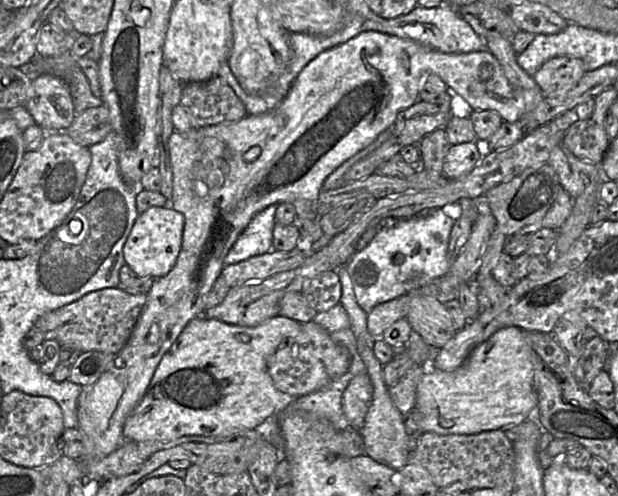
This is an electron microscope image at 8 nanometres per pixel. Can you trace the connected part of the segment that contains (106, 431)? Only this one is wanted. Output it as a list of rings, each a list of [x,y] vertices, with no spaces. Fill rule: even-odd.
[[[366,31],[362,32],[359,35],[351,38],[347,42],[338,45],[336,47],[330,48],[321,52],[317,57],[315,57],[297,76],[293,82],[288,94],[282,99],[282,101],[271,111],[259,114],[259,115],[247,115],[246,117],[235,121],[235,122],[225,122],[217,125],[210,125],[199,127],[195,130],[190,130],[186,133],[179,133],[173,131],[169,138],[169,153],[170,153],[170,162],[172,166],[173,173],[173,191],[172,197],[170,200],[169,206],[174,210],[180,212],[184,216],[184,228],[182,235],[182,244],[176,259],[175,265],[173,268],[163,277],[154,279],[153,285],[149,292],[147,293],[147,300],[143,307],[143,310],[138,318],[137,323],[134,326],[132,334],[127,341],[126,345],[122,350],[117,354],[114,362],[114,367],[104,372],[99,379],[93,384],[82,386],[81,394],[78,398],[78,428],[81,429],[90,439],[93,444],[93,449],[89,455],[83,459],[101,459],[112,452],[116,451],[122,445],[125,444],[126,440],[123,436],[123,426],[124,423],[139,403],[139,401],[145,395],[147,388],[151,382],[153,374],[159,365],[163,355],[170,349],[173,343],[177,340],[183,329],[186,325],[194,318],[201,316],[204,311],[204,298],[211,290],[216,279],[220,276],[221,271],[224,267],[224,258],[227,253],[242,233],[242,231],[247,227],[252,218],[260,211],[266,207],[274,204],[280,203],[292,203],[296,208],[296,226],[299,230],[299,237],[297,240],[296,249],[301,249],[304,251],[309,251],[310,246],[318,241],[321,236],[324,234],[320,226],[320,217],[317,213],[317,199],[321,193],[321,188],[324,184],[326,178],[334,172],[342,163],[348,160],[353,155],[357,154],[368,145],[370,145],[382,132],[389,130],[396,123],[400,113],[411,106],[413,106],[419,99],[419,91],[424,79],[431,74],[438,75],[443,82],[447,85],[448,89],[453,93],[457,98],[461,98],[474,110],[487,110],[496,112],[503,122],[514,123],[519,122],[522,115],[525,112],[525,99],[521,94],[521,91],[515,89],[508,81],[502,66],[494,55],[488,50],[480,50],[468,53],[444,53],[438,50],[429,48],[427,46],[421,45],[419,43],[402,39],[393,35],[387,35],[376,31]],[[206,137],[215,137],[222,141],[227,147],[229,157],[228,165],[226,163],[221,164],[221,170],[225,174],[224,183],[220,187],[208,188],[208,192],[205,196],[199,196],[194,190],[195,180],[202,180],[206,183],[206,178],[209,172],[212,169],[205,169],[205,166],[201,162],[201,152],[200,144],[202,140]]]

